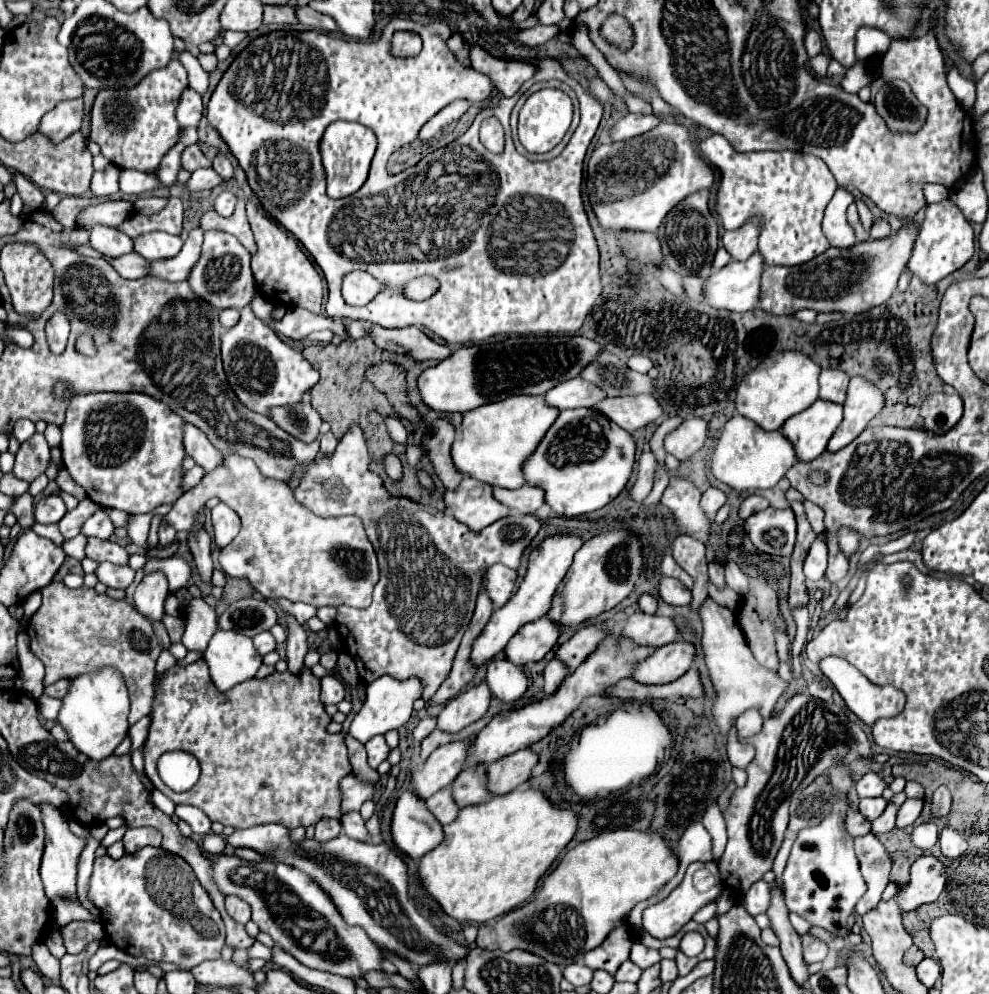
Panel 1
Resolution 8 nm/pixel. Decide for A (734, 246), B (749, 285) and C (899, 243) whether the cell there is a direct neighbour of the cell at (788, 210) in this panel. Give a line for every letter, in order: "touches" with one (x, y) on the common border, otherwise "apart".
A: touches (745, 223)
B: touches (763, 257)
C: touches (798, 264)

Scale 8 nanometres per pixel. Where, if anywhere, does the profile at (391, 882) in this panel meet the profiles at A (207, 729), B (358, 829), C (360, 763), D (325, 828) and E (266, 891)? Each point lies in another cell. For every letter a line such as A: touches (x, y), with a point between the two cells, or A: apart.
A: touches (265, 823)
B: touches (355, 838)
C: apart
D: touches (326, 841)
E: touches (330, 898)

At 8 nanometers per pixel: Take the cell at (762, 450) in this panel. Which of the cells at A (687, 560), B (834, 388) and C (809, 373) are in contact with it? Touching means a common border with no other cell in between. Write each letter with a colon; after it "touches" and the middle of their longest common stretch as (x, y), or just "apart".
A: apart
B: apart
C: touches (755, 423)

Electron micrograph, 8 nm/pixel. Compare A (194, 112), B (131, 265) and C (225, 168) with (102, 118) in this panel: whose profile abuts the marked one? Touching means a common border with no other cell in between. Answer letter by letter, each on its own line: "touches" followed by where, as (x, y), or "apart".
A: touches (176, 107)
B: apart
C: apart

